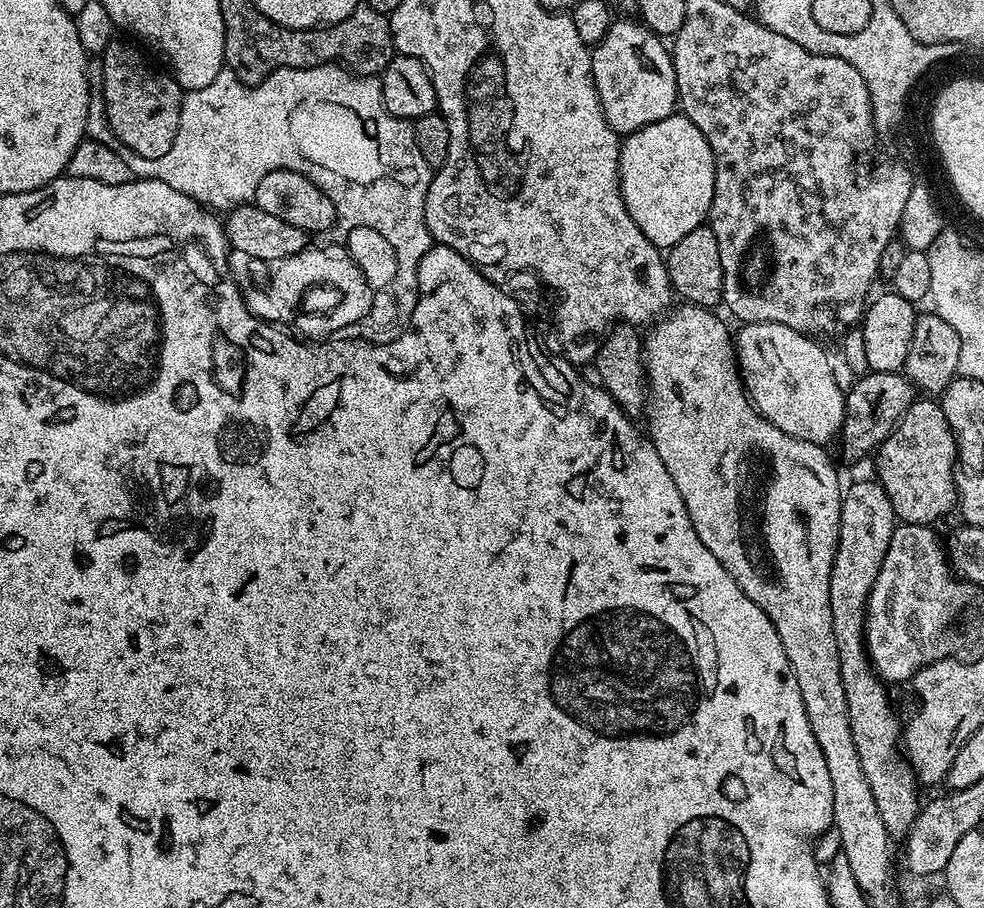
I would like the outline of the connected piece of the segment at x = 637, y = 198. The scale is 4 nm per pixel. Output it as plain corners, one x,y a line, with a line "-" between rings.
673,114
662,118
662,122
650,122
650,126
642,126
642,130
627,133
620,145
620,193
626,202
626,210
630,218
661,250
672,248
690,230
701,227
708,219
710,202
714,198
714,178
716,163
710,150
710,142
683,114

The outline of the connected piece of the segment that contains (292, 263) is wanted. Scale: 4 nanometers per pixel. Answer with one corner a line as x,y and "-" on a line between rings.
341,243
314,248
305,246
290,258
271,261
270,268
273,268
274,272
270,278
268,296
272,303
278,304
280,311
291,313
298,308
296,306
302,296
312,286
333,284
334,287
340,288
338,299
342,301
342,308
338,314
342,314
344,318
355,318
357,322
363,321
372,311
375,295
365,274
354,259
356,259
355,255
347,251
345,245

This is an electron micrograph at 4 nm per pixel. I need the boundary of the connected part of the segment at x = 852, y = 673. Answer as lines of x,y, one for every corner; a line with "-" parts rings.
875,479
860,480
857,484
847,485
840,501
840,533
838,546
834,554
834,566
830,570
830,614
834,622
834,642
838,642
838,658
842,670
842,686
846,690
846,710
850,714
850,734
854,734
854,746
858,746
858,754
862,762
862,774
866,774
866,782
870,782
870,790
874,790
874,802
878,806
878,814
882,814
882,826
886,826
889,837
907,837
916,815
920,813
922,799
916,793
918,781
911,764
902,755
902,716
896,713
892,700
888,697
889,685
881,680
868,659
866,629
868,626
868,599
870,590
878,578
878,570
882,570
882,558
886,558
886,550
890,546
892,531
896,529
897,518
894,506
890,506
890,498
886,490

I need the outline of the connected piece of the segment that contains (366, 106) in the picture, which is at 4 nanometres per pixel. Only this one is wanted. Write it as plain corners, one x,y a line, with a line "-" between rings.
337,63
319,64
313,68
279,68
270,73
262,83
253,85
242,83
227,66
221,68
218,78
214,78
214,82
210,82
210,86
202,86
202,90
183,93
180,102
180,117
178,118
178,134
174,138
170,150
166,150
166,154
162,154
162,158
142,158
138,154
134,154
134,150
130,150
120,142
117,136
112,133
112,127
108,125
108,116
104,112
101,85
92,82
88,85
88,109
86,110
84,134
87,139
102,142
106,146
115,148
118,154
122,154
122,158
126,161
126,166
130,166
133,177
141,180
166,182
166,186
172,187
173,190
182,190
182,194
190,194
190,198
194,198
199,204
203,204
205,200
210,201
213,209
224,208
223,210
231,210
240,207
242,204
249,203
254,190
258,186
258,182
265,174
270,170
282,170
285,168
310,178
326,193
330,198
330,202
338,205
338,216
345,229
352,230
352,222
344,220
345,218
350,218
350,216
370,216
363,227
372,232
378,230
378,226
380,226
379,230
386,230
386,228
394,230
394,226
400,226
400,230
406,230
406,232
410,228
426,226
424,199
428,193
428,187
434,172
433,169
429,168
426,158
422,158
422,154
418,154
418,142
414,142
414,130
411,123
407,120
399,120
397,116
391,116
386,110
382,90
380,89
379,75
358,76
355,72
350,72
347,68

